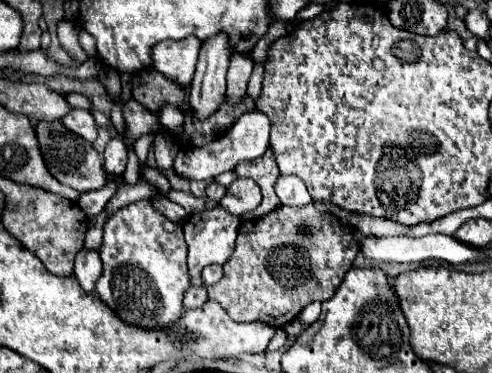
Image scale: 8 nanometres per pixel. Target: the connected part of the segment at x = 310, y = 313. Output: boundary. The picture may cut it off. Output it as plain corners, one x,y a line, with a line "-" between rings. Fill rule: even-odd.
312,303
312,305
306,305
306,307
302,309
302,313
298,315
298,319
300,319
302,323
306,323
306,325
314,323
318,317
320,317
320,303

